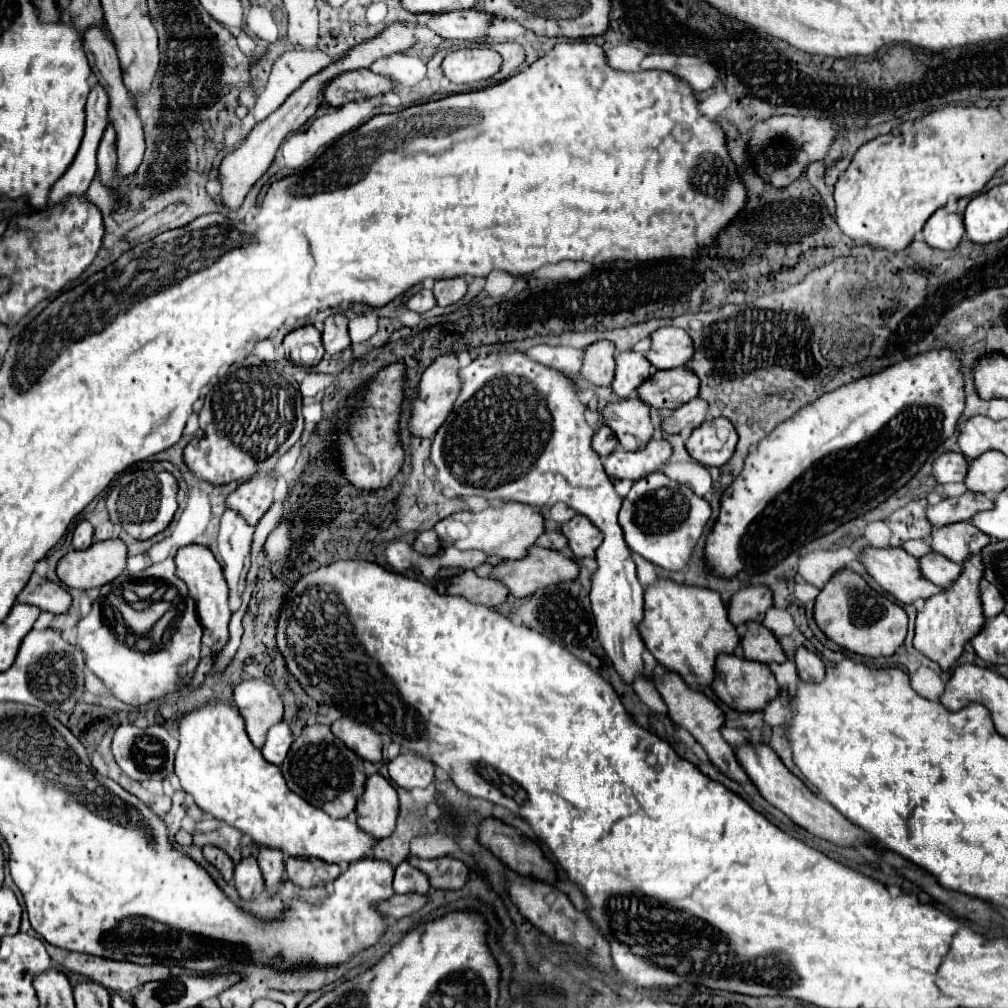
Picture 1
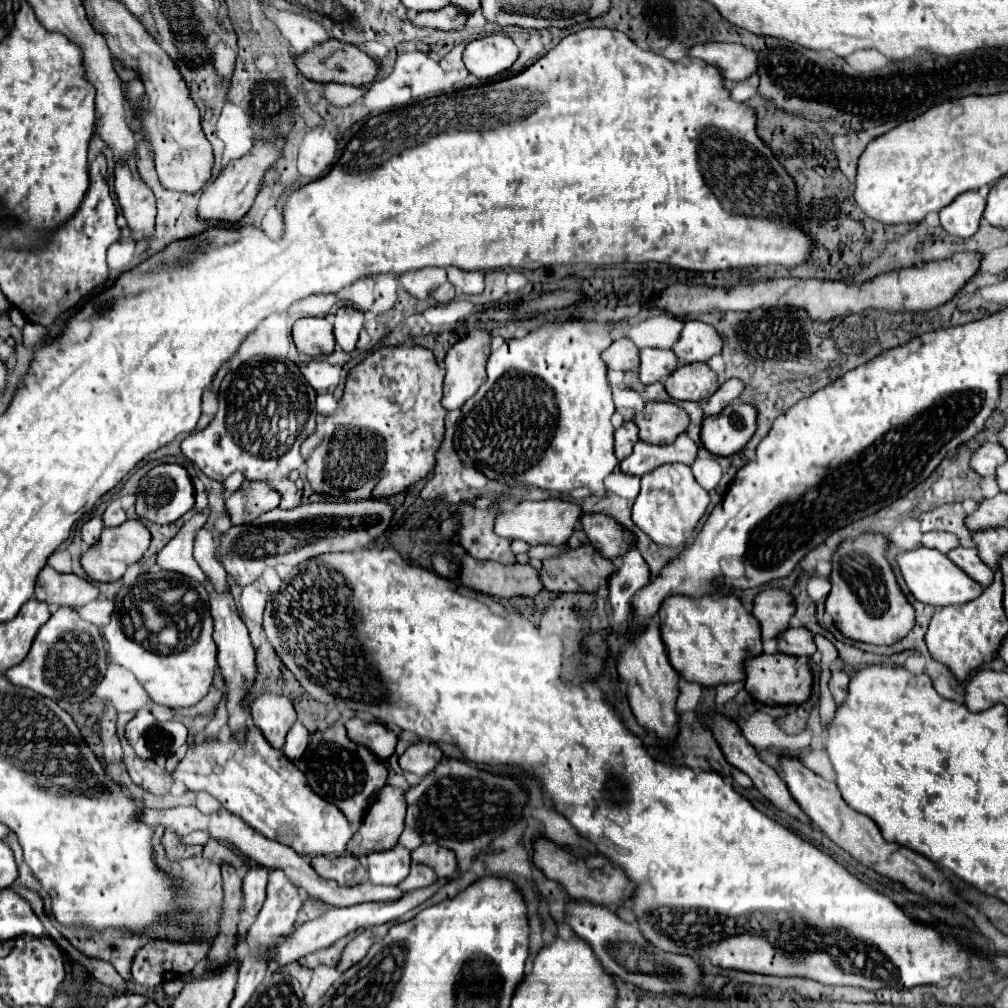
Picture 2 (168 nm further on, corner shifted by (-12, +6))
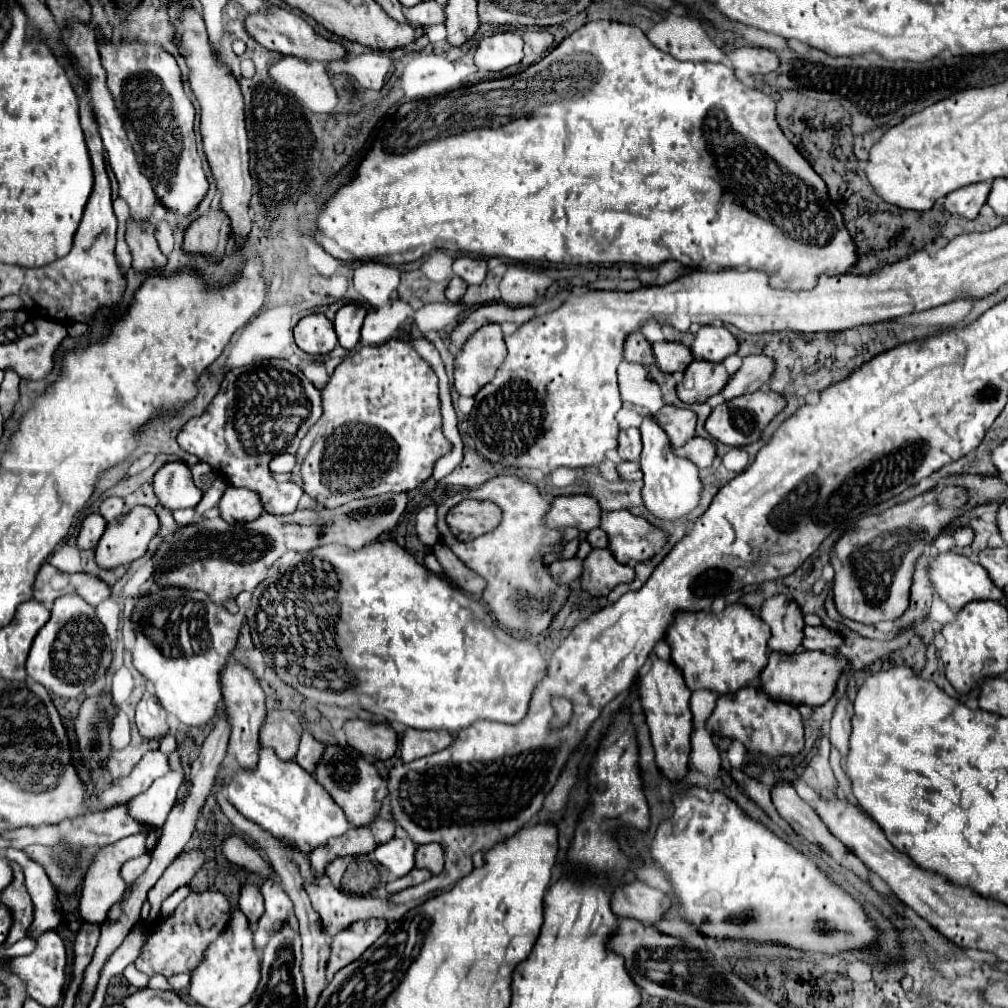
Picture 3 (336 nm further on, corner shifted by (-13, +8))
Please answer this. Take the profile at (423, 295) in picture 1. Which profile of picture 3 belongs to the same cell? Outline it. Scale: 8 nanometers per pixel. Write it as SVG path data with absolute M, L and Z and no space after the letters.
M454 276L454 278L450 280L448 288L446 288L446 298L448 298L448 300L452 300L452 302L456 302L456 300L460 300L460 298L464 296L466 288L468 288L468 286L466 286L466 282L464 282L462 278Z

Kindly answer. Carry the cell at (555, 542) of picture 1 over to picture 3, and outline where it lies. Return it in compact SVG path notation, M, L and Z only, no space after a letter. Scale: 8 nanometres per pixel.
M594 528L586 534L586 540L590 542L592 548L606 548L606 534L600 528Z

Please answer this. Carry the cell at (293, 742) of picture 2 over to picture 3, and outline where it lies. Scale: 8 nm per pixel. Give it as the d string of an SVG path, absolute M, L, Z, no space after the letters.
M302 732L300 738L300 746L298 746L298 754L296 754L296 762L306 770L306 772L314 772L316 762L320 760L324 752L324 746L310 734L310 732Z

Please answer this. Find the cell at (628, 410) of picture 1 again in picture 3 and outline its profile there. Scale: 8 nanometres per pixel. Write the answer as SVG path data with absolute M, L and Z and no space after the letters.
M664 406L658 414L652 416L666 436L670 438L670 444L674 448L680 448L694 436L694 426L696 426L696 414L686 408L676 408L676 406Z

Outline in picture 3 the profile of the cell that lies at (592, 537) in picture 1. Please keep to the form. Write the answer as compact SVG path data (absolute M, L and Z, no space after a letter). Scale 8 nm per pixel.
M628 510L618 512L604 512L600 528L608 534L608 550L614 552L614 558L622 564L628 564L630 560L646 560L652 558L666 542L666 534L652 524L648 524L644 518L630 514Z

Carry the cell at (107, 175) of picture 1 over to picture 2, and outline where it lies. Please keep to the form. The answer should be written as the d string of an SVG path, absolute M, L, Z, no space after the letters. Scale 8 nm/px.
M121 162L115 170L115 192L133 238L151 240L155 236L155 196L143 182L137 182L131 168Z

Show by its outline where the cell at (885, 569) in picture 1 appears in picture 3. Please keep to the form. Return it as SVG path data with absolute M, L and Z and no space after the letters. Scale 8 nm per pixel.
M952 550L950 552L940 552L930 560L930 564L928 564L928 580L930 580L930 586L934 588L934 592L954 612L958 612L962 606L966 606L972 600L1000 600L1000 596L1002 596L1002 590L996 588L990 582L986 570L978 562L974 562L974 560L966 558L966 556L960 556L956 552L952 552Z

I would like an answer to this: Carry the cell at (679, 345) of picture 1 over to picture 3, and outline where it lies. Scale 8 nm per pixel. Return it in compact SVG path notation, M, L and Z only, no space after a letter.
M708 324L696 332L690 350L698 360L722 362L726 356L736 354L738 340L724 326Z

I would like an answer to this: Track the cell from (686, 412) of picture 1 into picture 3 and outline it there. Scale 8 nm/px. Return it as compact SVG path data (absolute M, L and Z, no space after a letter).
M746 356L738 372L728 380L720 392L724 400L732 400L750 392L756 392L772 376L774 362L768 356Z

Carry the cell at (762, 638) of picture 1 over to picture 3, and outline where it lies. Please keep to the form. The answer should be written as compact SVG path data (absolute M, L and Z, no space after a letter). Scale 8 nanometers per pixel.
M804 626L804 640L802 640L802 648L804 650L820 650L820 652L832 652L842 644L842 638L826 628L812 628L812 626Z

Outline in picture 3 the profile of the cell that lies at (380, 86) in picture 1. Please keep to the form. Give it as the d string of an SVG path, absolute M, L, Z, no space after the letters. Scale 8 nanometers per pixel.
M276 8L272 12L266 14L250 14L246 18L246 28L248 32L268 50L276 50L284 56L294 56L294 58L302 58L302 60L316 60L316 62L334 62L334 60L344 60L346 58L346 48L336 42L336 40L328 40L320 34L314 32L314 28L302 20L300 16Z

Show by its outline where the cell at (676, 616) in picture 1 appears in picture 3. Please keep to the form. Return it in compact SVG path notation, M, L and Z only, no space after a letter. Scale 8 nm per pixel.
M728 604L722 612L680 610L668 628L672 662L682 670L690 690L714 690L718 694L736 692L750 680L756 680L768 662L768 626L742 604Z

